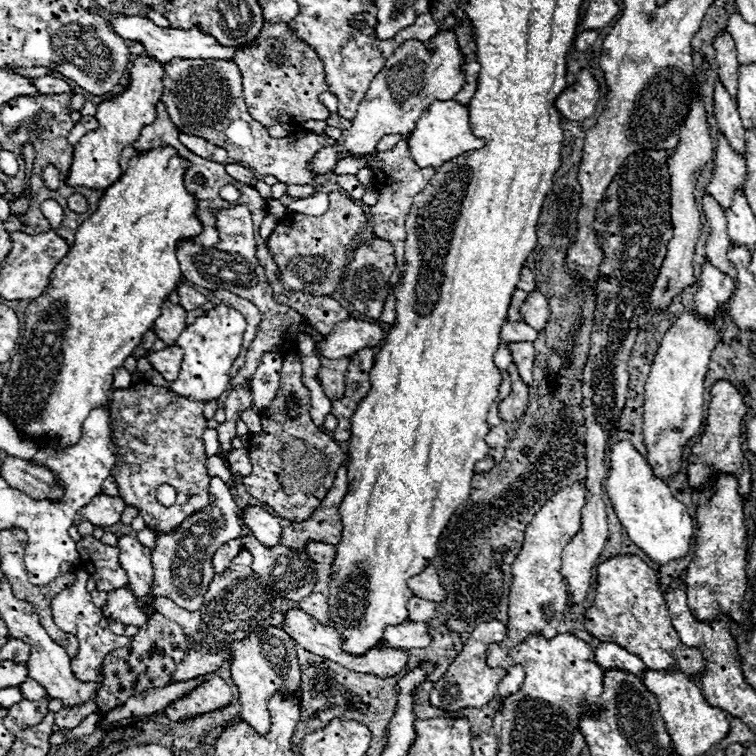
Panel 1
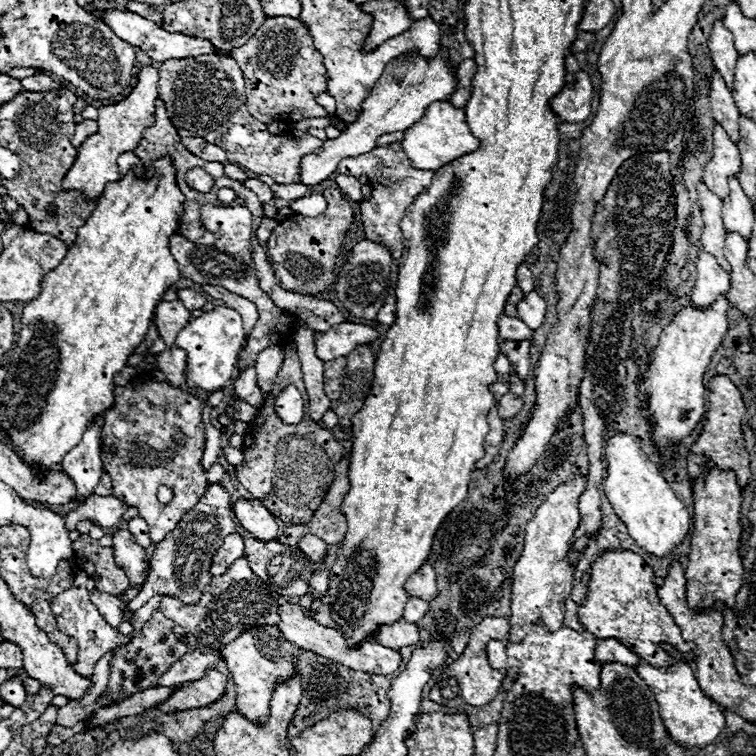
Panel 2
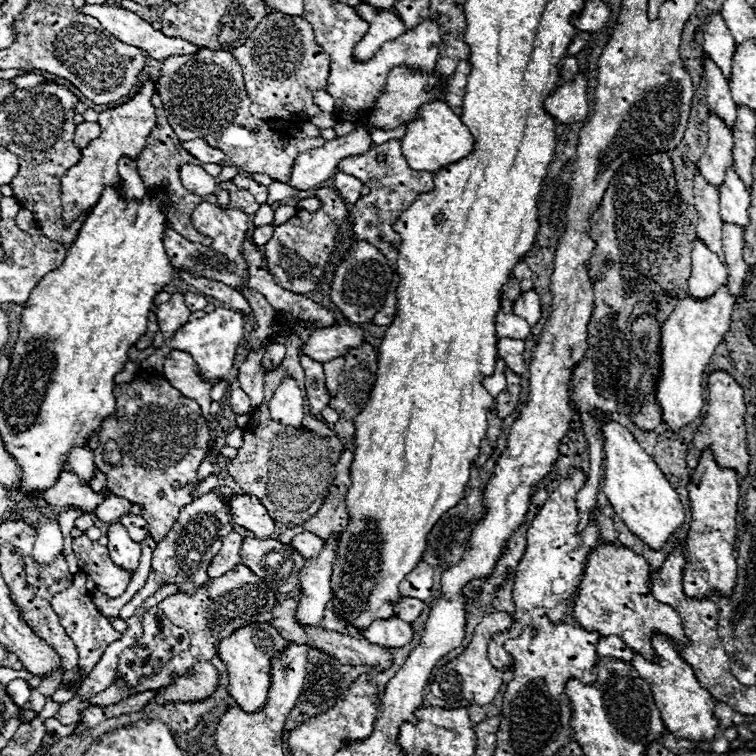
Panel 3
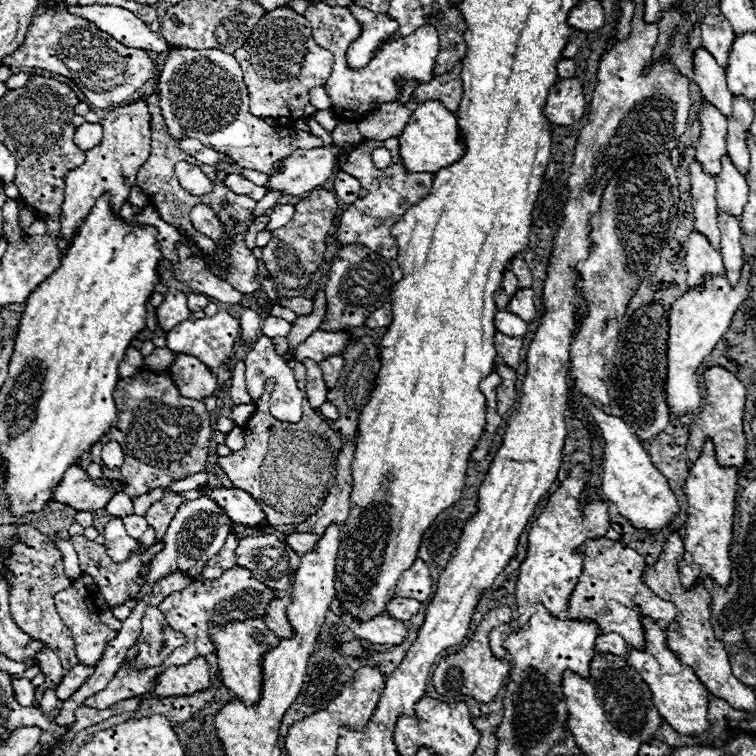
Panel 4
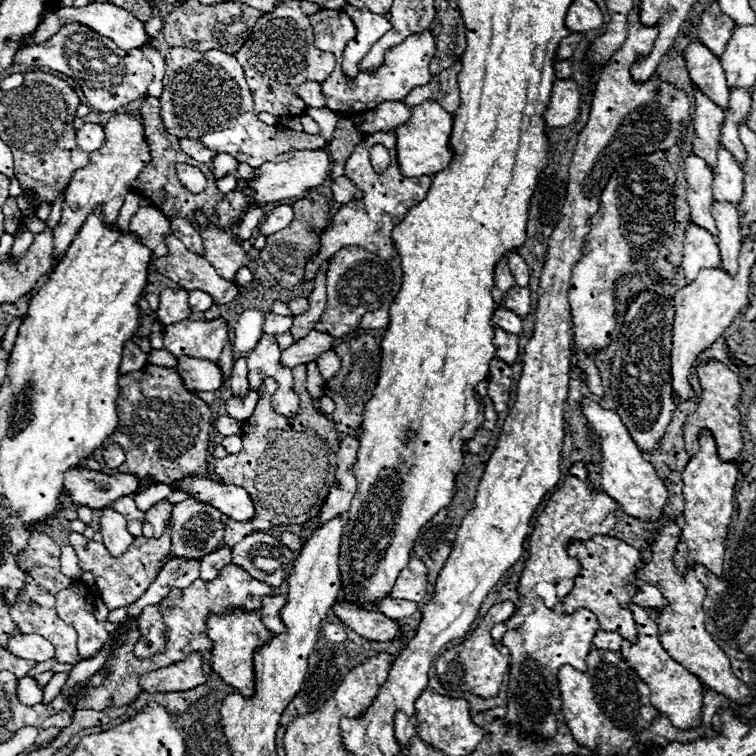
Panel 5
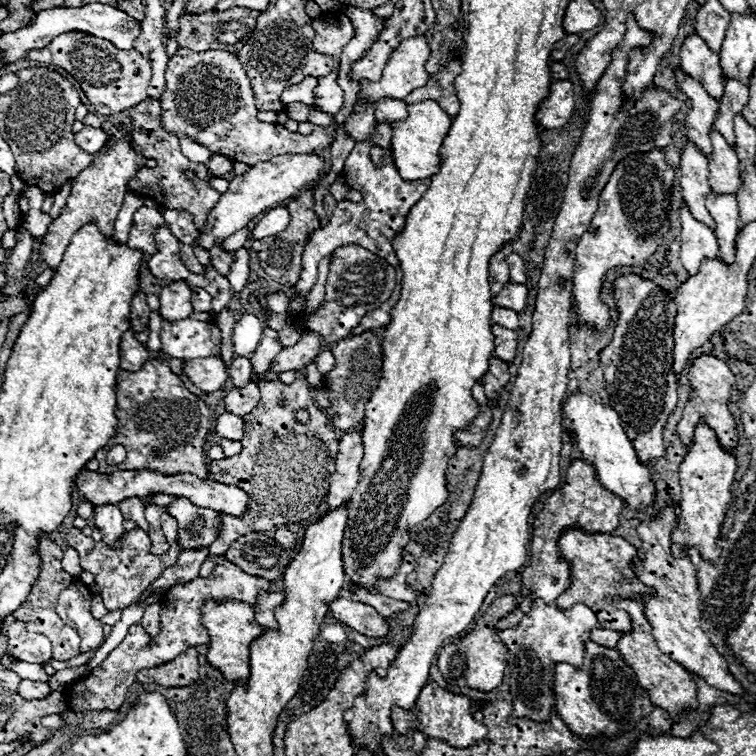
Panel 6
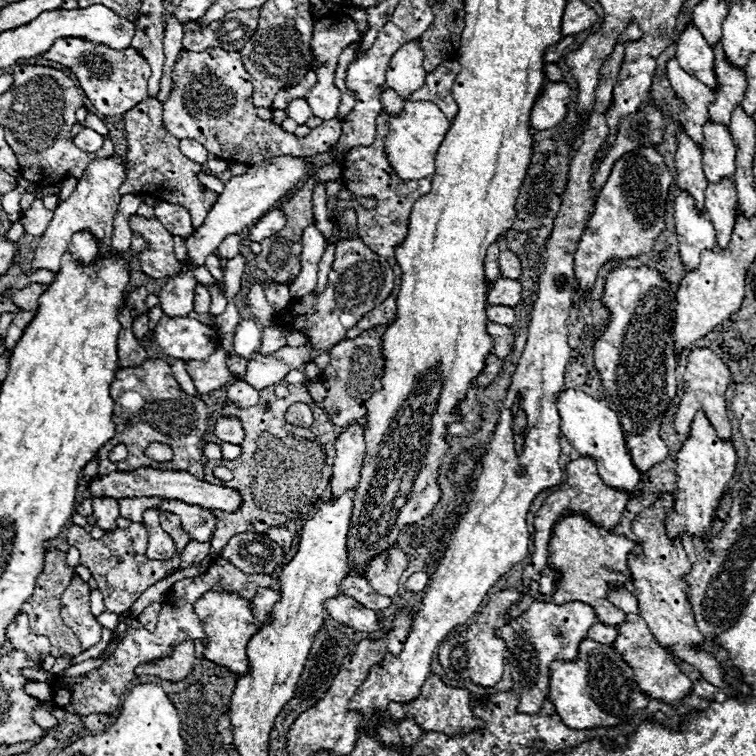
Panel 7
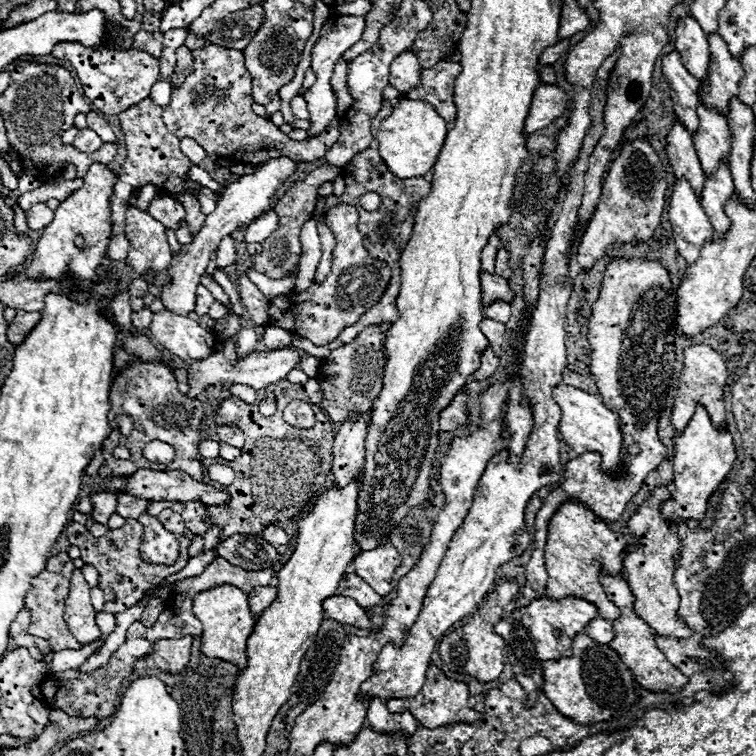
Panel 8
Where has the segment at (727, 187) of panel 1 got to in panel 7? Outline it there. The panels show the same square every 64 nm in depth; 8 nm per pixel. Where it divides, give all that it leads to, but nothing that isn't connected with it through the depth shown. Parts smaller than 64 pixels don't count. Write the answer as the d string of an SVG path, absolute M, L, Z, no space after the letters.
M668 60L666 74L668 74L668 80L670 80L674 92L686 104L678 118L682 124L682 130L696 144L704 144L702 128L708 122L708 106L712 104L712 98L714 98L712 90L706 88L698 78L684 72L676 60Z

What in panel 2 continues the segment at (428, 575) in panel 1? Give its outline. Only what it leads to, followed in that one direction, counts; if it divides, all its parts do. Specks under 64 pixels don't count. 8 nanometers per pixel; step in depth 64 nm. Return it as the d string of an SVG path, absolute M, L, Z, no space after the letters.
M424 564L424 566L420 568L420 572L416 572L414 576L410 576L410 578L406 580L404 588L406 588L406 592L408 592L410 596L416 596L416 598L420 598L420 600L426 600L426 602L434 600L434 598L438 596L436 572L434 572L434 568L432 568L430 564Z

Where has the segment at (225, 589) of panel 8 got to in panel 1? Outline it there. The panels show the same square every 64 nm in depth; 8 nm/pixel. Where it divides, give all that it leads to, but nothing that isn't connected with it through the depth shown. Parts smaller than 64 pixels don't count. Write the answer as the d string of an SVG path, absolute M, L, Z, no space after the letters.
M270 628L256 634L250 634L246 640L236 642L232 646L232 680L240 692L240 714L246 724L256 728L260 734L268 732L268 700L274 694L298 696L302 698L302 674L296 656L296 642L282 630Z

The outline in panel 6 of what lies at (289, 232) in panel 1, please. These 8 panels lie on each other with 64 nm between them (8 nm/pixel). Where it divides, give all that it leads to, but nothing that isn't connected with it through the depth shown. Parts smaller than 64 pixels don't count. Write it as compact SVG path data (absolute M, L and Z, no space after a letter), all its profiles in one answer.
M310 190L300 194L298 198L292 198L288 204L288 210L290 210L290 224L284 232L276 234L276 236L268 236L268 240L262 240L262 250L258 252L258 260L260 260L260 266L266 270L266 274L276 280L278 284L286 284L286 286L292 286L300 280L300 272L302 272L302 252L304 252L304 246L308 242L308 234L312 230L318 230L322 228L320 224L320 218L316 216L314 212L314 200L312 200L312 194Z

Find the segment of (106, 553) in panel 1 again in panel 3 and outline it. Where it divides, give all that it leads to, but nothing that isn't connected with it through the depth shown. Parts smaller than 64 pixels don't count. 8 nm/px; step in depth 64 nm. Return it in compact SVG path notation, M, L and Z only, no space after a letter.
M82 534L72 540L72 550L76 554L80 570L96 582L96 588L100 592L108 594L110 598L118 598L128 588L130 572L110 560L106 546L100 546L98 542Z

